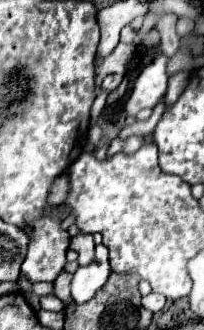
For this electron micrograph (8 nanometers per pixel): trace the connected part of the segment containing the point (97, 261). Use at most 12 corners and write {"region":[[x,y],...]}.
{"region":[[96,245],[94,261],[78,267],[72,297],[86,303],[104,287],[112,269],[108,249]]}

